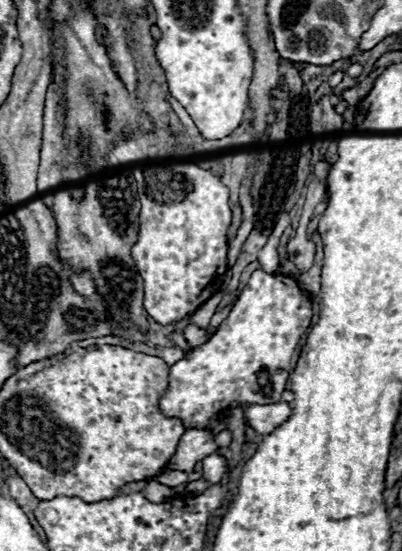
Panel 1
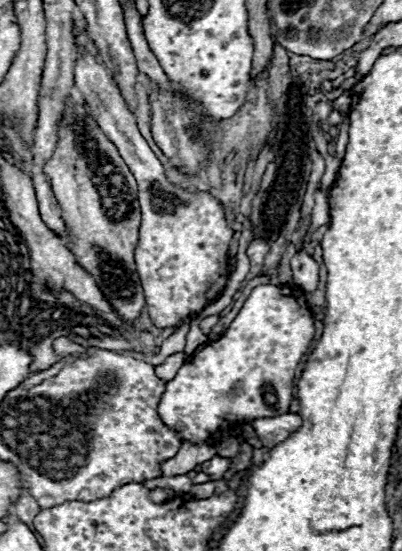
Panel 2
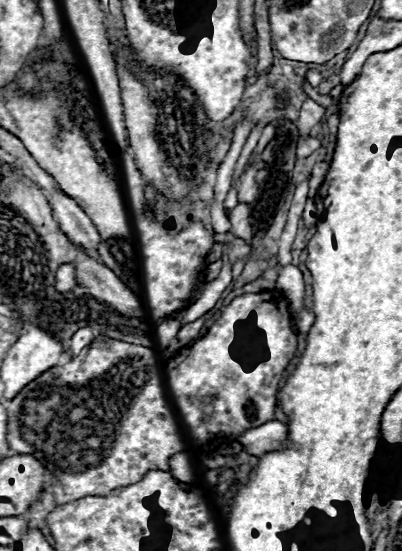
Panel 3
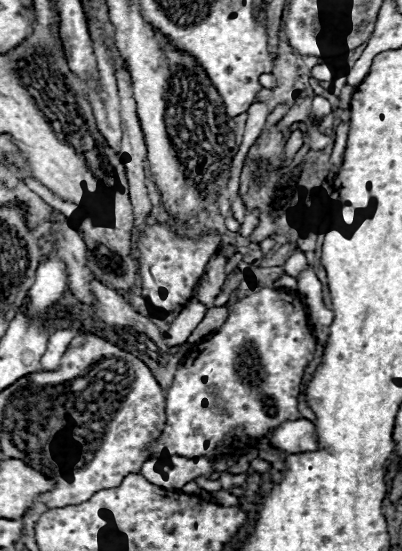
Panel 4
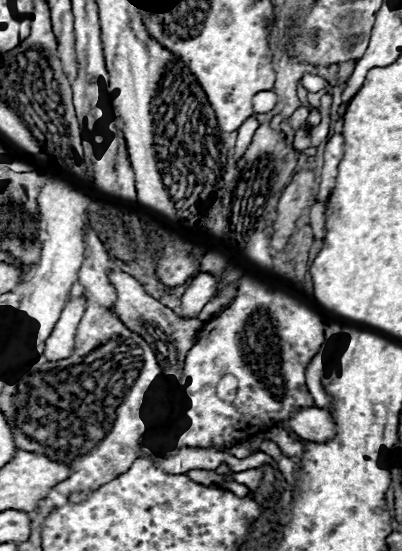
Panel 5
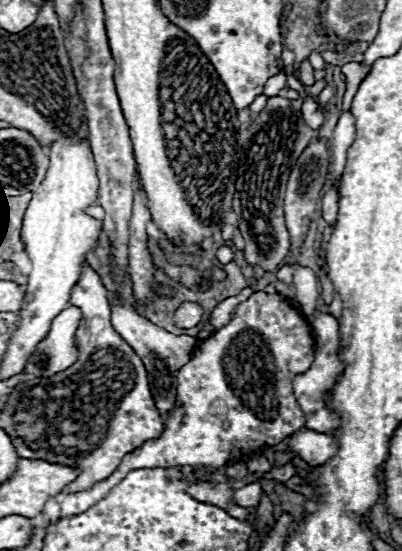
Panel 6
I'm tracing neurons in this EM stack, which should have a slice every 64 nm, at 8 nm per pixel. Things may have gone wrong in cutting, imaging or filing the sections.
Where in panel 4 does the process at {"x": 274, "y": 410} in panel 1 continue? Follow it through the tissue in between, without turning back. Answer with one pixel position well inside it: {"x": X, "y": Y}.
{"x": 295, "y": 436}

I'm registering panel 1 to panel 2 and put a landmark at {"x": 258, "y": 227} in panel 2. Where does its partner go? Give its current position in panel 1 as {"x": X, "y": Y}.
{"x": 254, "y": 213}

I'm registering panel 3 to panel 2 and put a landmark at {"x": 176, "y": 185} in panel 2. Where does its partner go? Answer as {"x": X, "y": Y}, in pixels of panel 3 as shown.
{"x": 158, "y": 190}

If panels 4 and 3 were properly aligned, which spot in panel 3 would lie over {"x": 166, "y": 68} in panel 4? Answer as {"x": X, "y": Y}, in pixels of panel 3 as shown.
{"x": 151, "y": 73}

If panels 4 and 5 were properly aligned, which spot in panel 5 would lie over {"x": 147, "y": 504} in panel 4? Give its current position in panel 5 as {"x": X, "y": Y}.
{"x": 152, "y": 494}

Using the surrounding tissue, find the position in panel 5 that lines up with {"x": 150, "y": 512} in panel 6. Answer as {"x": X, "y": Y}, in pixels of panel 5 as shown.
{"x": 155, "y": 502}

